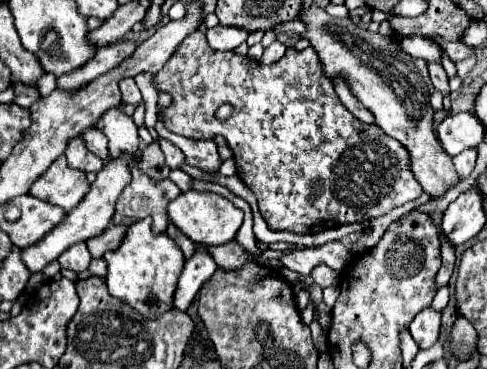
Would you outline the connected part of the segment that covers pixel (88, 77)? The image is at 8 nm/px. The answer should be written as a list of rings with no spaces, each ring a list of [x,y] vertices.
[[[117,42],[111,44],[107,48],[99,48],[95,52],[95,56],[91,60],[87,60],[81,68],[71,70],[71,74],[63,74],[57,78],[57,88],[65,90],[65,92],[77,92],[79,88],[87,86],[89,82],[93,82],[97,76],[101,76],[103,72],[109,72],[111,68],[115,68],[117,64],[121,64],[127,56],[131,56],[135,50],[133,42]]]

